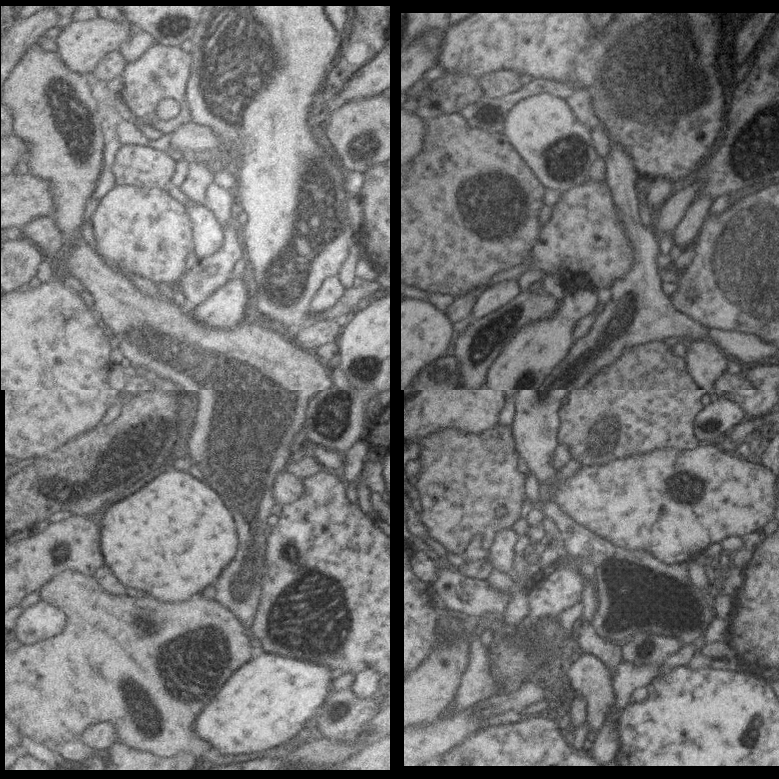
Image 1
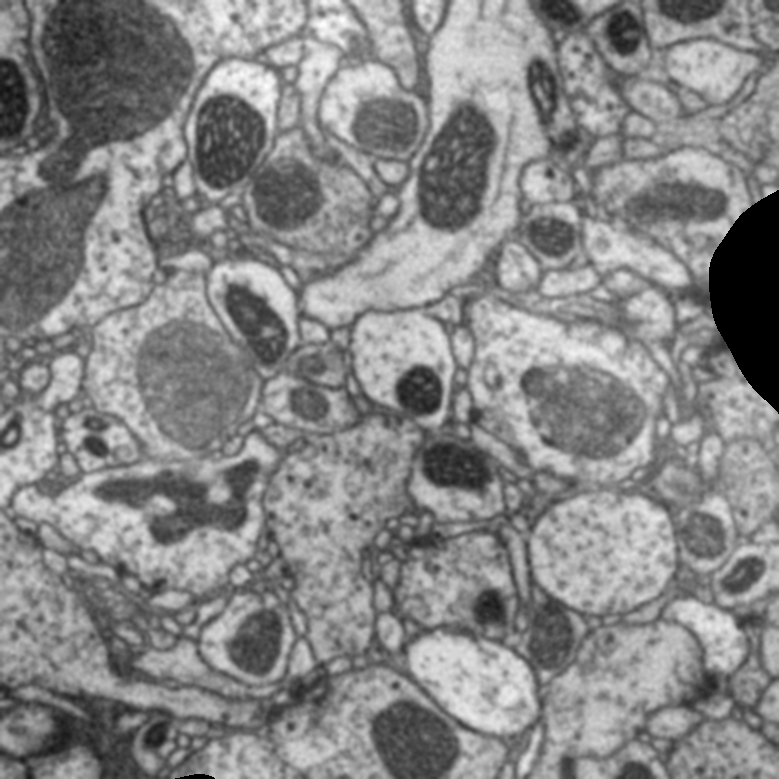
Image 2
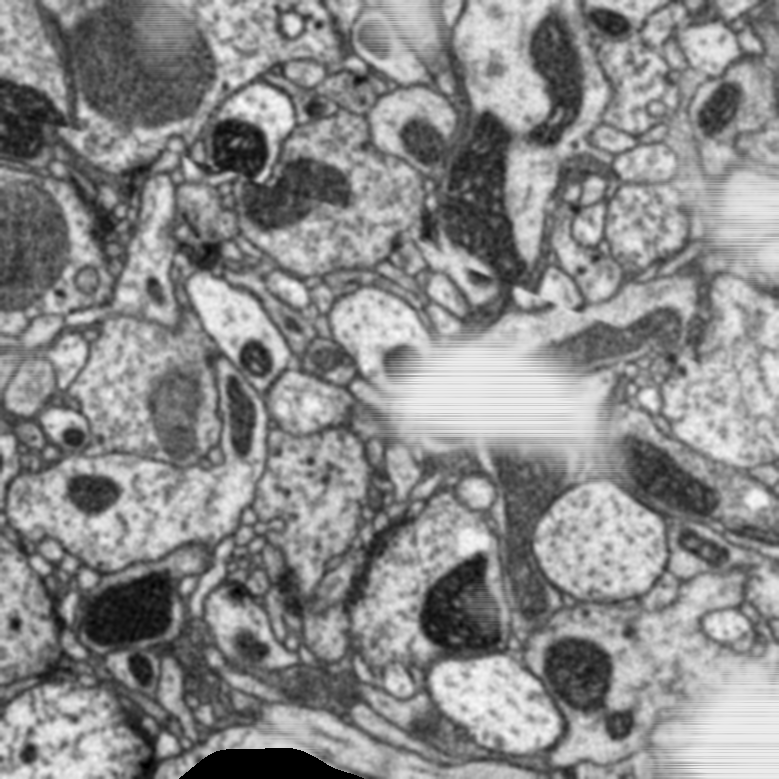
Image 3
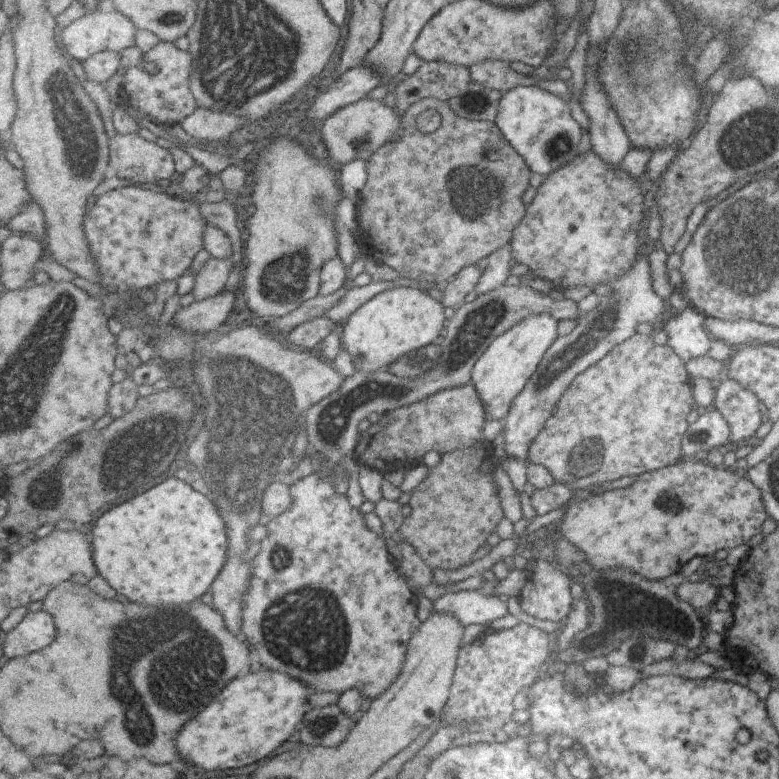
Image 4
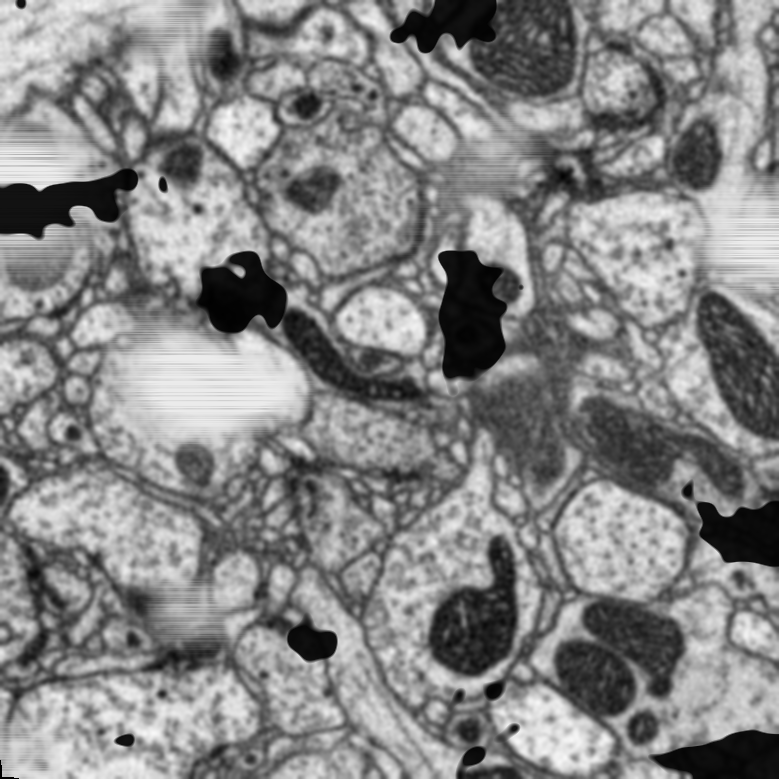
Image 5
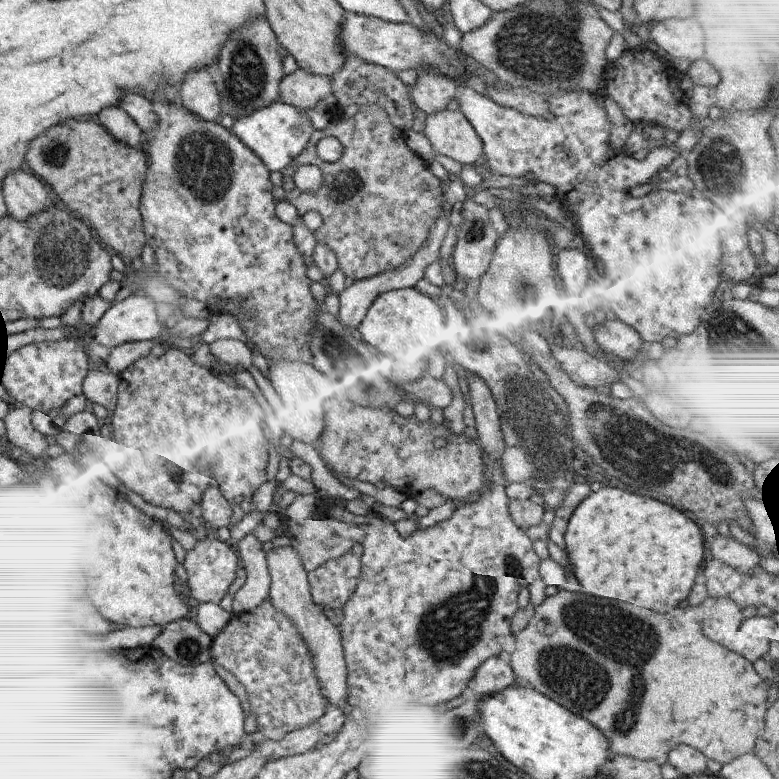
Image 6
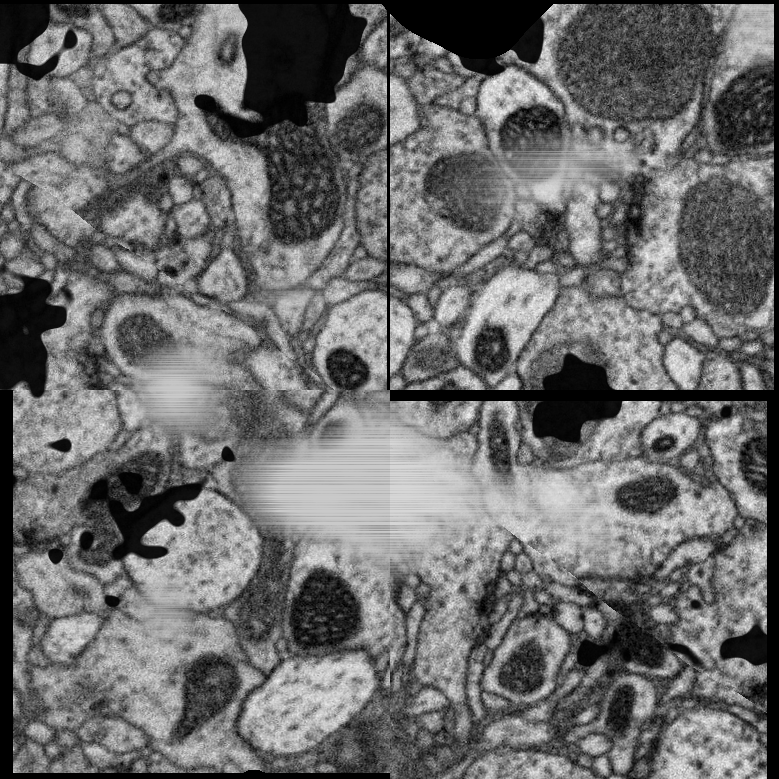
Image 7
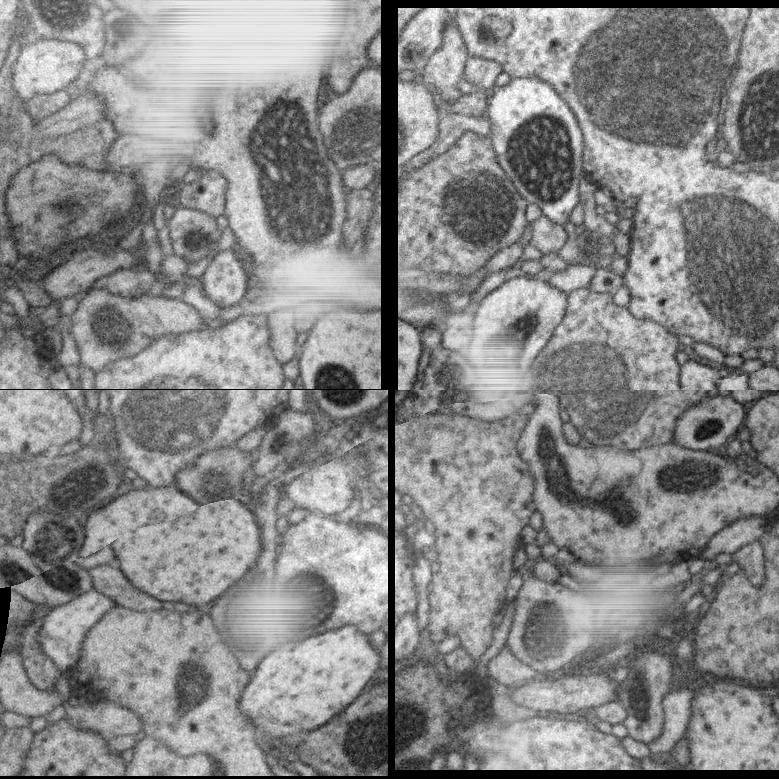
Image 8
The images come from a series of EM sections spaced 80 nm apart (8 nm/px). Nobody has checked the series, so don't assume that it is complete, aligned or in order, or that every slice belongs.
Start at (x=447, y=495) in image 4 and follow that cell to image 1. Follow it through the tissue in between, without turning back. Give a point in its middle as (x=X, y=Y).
(x=464, y=478)

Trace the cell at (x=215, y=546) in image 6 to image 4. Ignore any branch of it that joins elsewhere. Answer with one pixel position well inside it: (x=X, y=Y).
(x=546, y=595)

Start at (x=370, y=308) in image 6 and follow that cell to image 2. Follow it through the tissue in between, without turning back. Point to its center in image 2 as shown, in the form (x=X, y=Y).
(x=402, y=359)

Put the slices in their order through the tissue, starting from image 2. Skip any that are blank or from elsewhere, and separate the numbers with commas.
2, 8, 7, 3, 1, 4, 5, 6

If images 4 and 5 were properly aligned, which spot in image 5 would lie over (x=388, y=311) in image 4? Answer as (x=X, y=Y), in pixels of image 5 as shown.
(x=390, y=311)

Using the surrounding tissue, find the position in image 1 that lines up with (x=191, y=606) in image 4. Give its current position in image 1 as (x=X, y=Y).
(x=196, y=596)

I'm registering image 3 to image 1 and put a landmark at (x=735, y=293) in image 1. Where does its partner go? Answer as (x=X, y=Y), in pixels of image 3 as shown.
(x=42, y=277)

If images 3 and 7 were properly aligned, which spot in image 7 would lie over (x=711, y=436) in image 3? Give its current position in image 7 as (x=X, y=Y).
(x=81, y=442)

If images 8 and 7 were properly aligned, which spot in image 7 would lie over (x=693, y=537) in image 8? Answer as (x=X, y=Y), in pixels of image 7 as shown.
(x=646, y=553)

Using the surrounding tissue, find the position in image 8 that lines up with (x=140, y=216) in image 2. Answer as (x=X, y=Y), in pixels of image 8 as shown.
(x=630, y=228)

